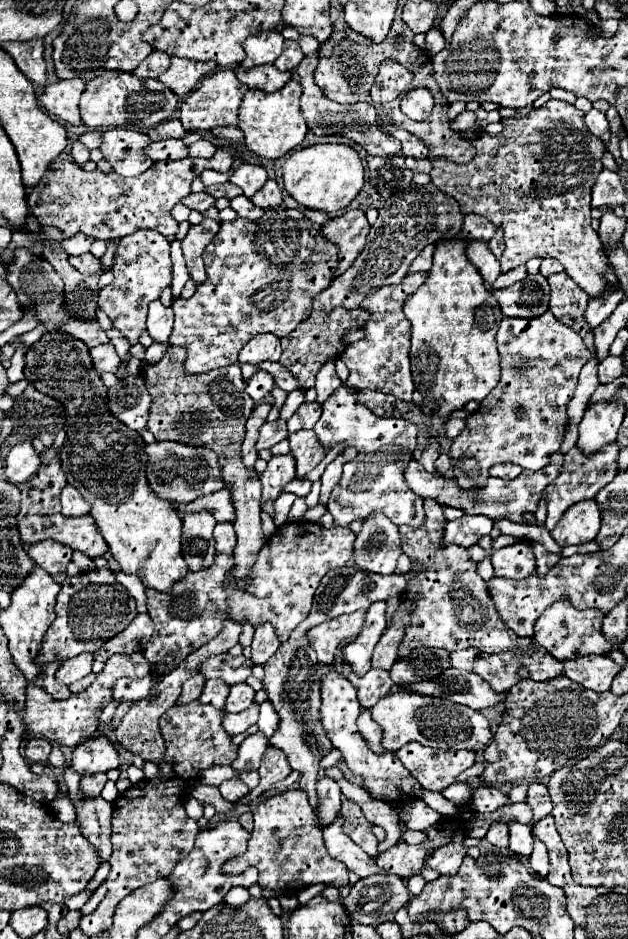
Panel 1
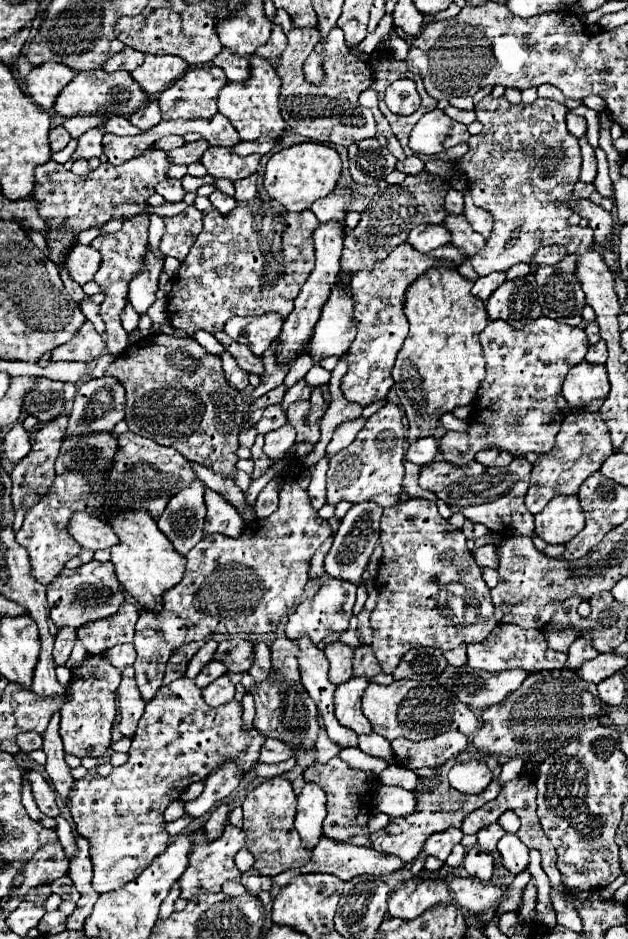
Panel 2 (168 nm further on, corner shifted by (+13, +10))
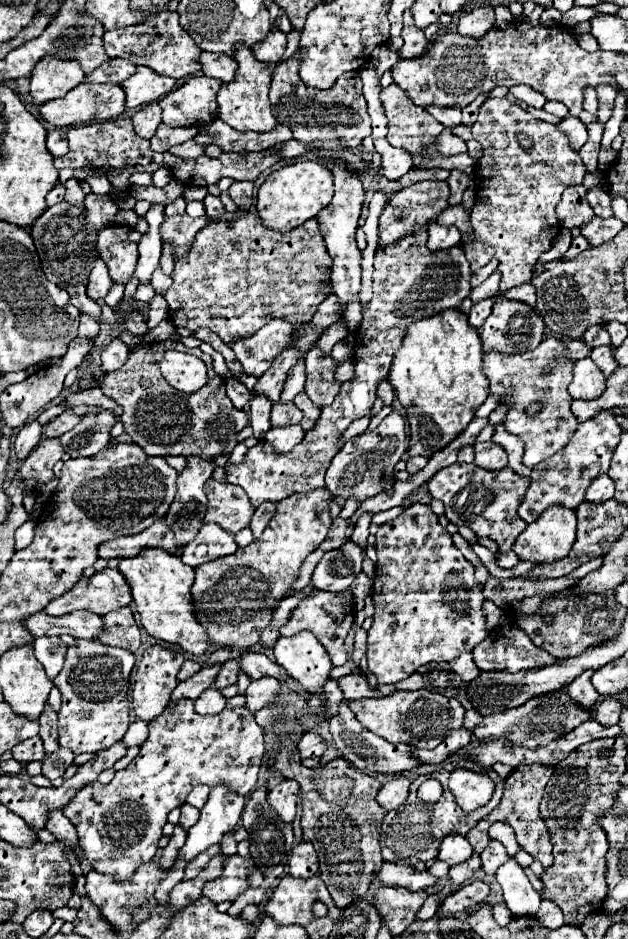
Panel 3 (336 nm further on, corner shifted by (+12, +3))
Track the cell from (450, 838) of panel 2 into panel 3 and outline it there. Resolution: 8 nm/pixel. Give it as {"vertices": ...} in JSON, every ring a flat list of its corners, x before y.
{"vertices":[[446,836,440,844,440,852,438,852,438,860,448,862,450,866,456,866,460,862,466,862,472,856,472,846,468,844,466,838,462,836]]}

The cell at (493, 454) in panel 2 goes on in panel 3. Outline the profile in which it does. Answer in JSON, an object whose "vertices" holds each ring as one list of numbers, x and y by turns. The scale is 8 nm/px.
{"vertices":[[476,442,474,444,474,464,484,470,502,470,508,466,508,456,496,442]]}

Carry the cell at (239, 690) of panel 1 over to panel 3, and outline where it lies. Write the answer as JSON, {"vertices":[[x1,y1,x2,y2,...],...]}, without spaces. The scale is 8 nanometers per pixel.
{"vertices":[[208,688,208,692,204,692,204,696,194,700,194,710,202,716,220,714,224,708,226,708,226,698,216,688]]}

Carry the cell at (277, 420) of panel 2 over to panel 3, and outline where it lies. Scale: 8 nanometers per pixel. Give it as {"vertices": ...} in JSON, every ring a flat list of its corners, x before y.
{"vertices":[[280,402,272,406,272,416,270,416,272,426,298,424,300,420,302,420,302,412,296,408,294,402]]}

